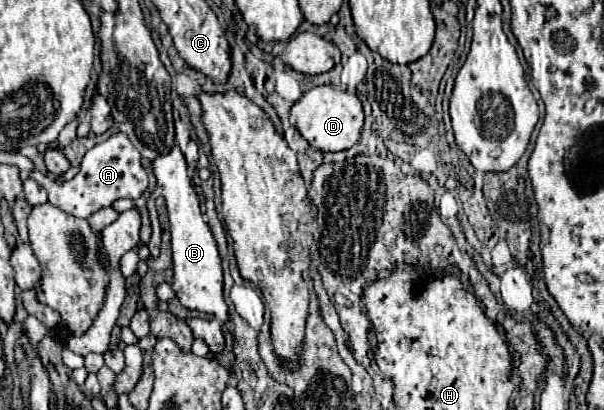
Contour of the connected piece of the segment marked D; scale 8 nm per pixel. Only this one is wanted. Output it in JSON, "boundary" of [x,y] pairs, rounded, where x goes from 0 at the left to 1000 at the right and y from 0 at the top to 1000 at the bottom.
{"boundary":[[[523,210],[500,229],[500,239],[480,268],[480,298],[510,341],[510,351],[533,371],[563,371],[583,361],[596,341],[596,317],[603,302],[599,249],[570,220],[553,210]]]}

